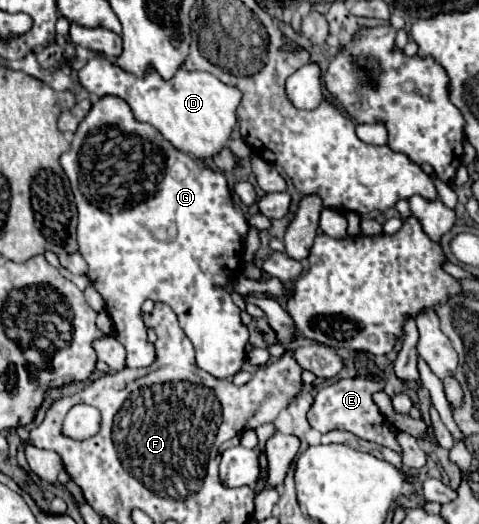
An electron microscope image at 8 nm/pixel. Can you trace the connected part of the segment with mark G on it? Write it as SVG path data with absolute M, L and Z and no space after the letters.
M104 95L104 97L98 97L94 103L92 103L92 109L90 113L80 121L76 133L74 133L74 141L72 141L72 147L60 157L60 163L64 167L64 173L68 175L70 179L70 185L72 185L72 193L74 193L74 201L78 205L78 229L76 229L76 239L78 239L78 251L82 253L84 261L88 263L88 279L90 283L96 287L96 291L102 295L104 303L108 305L106 311L108 315L112 317L114 321L114 337L124 345L126 349L126 365L130 368L142 368L150 366L155 360L155 347L153 343L150 343L146 339L146 329L140 321L140 307L146 299L152 299L152 301L162 301L162 303L168 303L174 313L178 313L178 321L180 321L180 327L182 331L186 333L186 337L192 341L194 345L194 351L196 351L196 363L200 369L208 371L210 375L218 377L218 379L226 379L226 377L234 377L242 365L244 365L244 357L246 357L246 341L248 341L248 329L246 325L242 323L240 319L240 309L236 307L236 303L232 301L230 297L230 289L232 289L232 283L234 283L234 277L238 273L238 267L240 267L240 257L242 257L242 245L244 245L244 237L250 229L242 209L234 207L232 203L232 191L228 187L228 181L224 177L222 171L214 171L206 165L200 165L196 163L190 155L178 151L168 139L164 139L164 135L152 127L150 123L142 123L134 117L130 105L120 99L120 97L114 97L114 95Z

